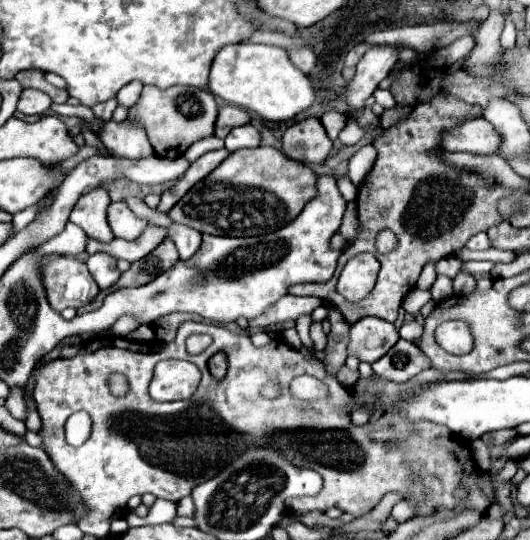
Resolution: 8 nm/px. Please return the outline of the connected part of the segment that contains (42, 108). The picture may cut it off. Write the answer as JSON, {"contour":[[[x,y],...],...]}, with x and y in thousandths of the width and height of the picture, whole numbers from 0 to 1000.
{"contour":[[[45,165],[34,183],[34,206],[45,213],[68,213],[68,209],[87,209],[94,198],[94,183],[87,172],[68,169],[68,165]]]}

